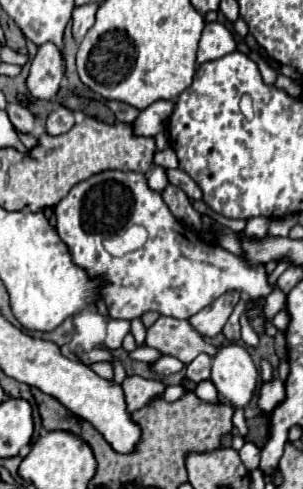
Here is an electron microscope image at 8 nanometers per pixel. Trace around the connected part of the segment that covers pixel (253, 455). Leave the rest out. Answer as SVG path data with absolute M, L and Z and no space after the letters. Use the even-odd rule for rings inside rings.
M246 442L238 453L247 470L252 471L259 466L261 450L254 444Z

